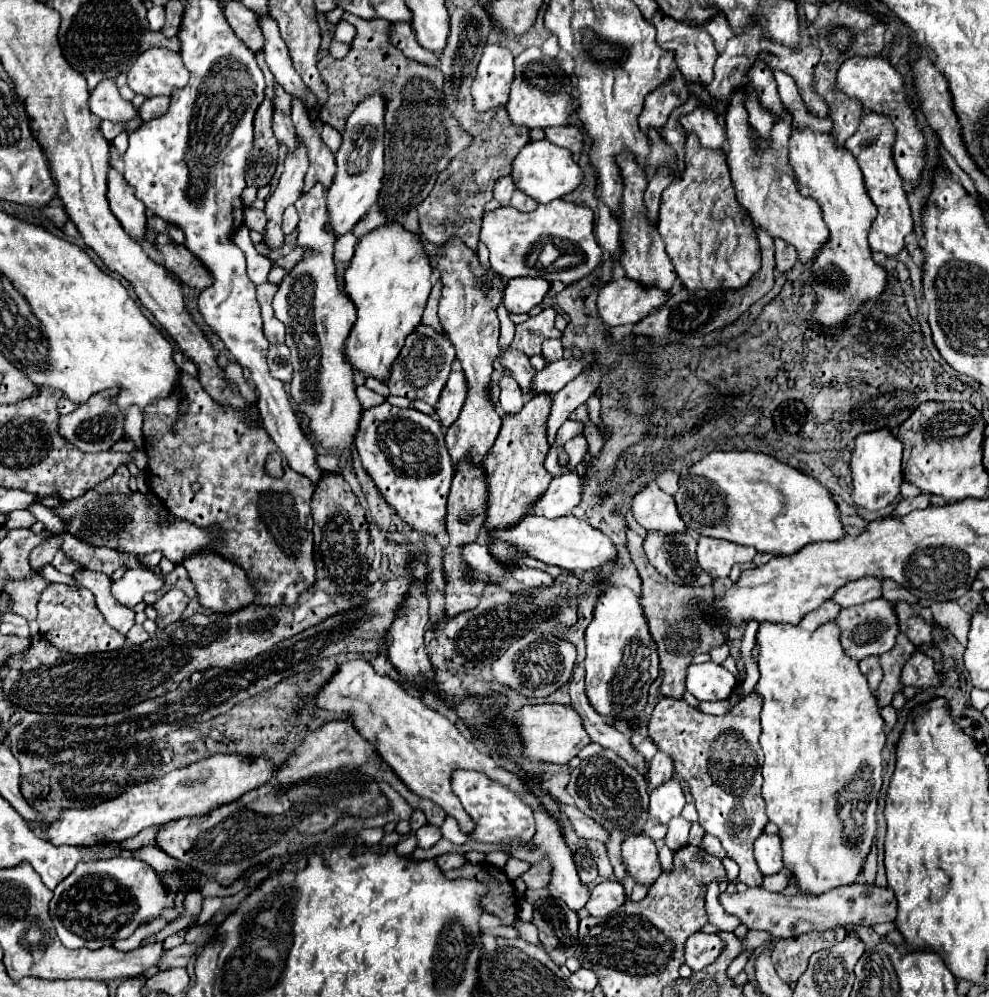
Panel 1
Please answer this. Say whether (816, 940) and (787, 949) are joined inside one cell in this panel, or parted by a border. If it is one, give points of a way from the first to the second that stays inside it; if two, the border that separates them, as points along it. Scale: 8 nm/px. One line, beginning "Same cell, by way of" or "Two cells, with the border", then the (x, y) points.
Same cell, by way of (802, 943)

